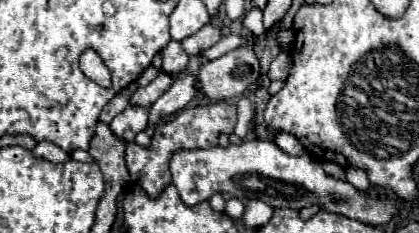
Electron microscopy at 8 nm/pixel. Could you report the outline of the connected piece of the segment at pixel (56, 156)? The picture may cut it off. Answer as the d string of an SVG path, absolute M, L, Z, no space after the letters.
M40 141L38 145L33 150L36 157L44 157L48 161L68 161L68 153L64 153L58 145L50 143L50 141Z

